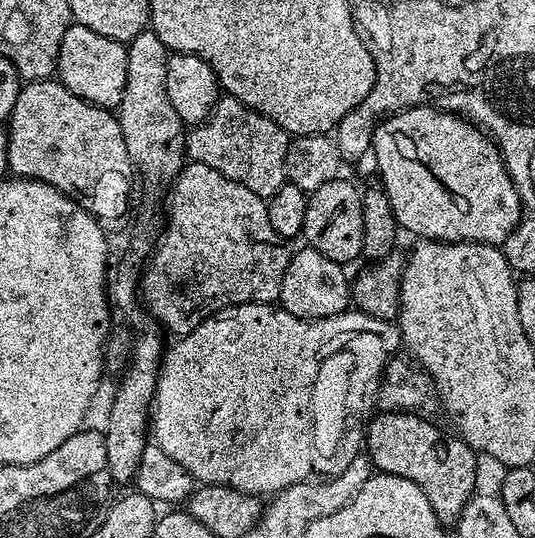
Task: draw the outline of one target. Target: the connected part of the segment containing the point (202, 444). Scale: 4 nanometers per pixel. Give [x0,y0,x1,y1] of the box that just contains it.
[151,303,402,498]

